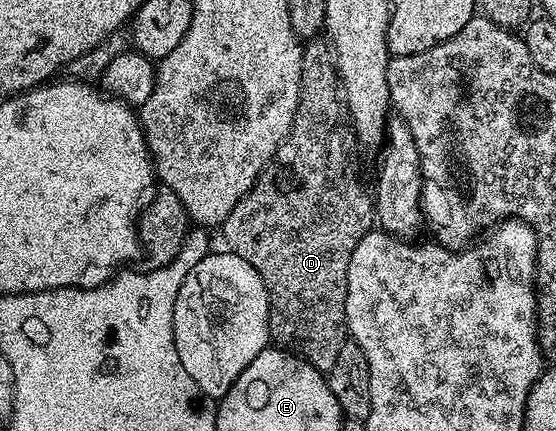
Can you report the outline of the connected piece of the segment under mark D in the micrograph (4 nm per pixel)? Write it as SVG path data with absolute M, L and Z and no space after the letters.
M310 40L305 43L302 51L302 71L300 72L300 96L296 104L296 116L290 129L290 134L280 144L274 154L274 159L262 171L253 188L240 199L236 208L223 220L220 227L222 238L226 241L225 249L229 253L240 256L240 260L248 260L252 268L264 280L264 288L268 292L270 301L270 337L281 349L297 354L306 362L311 362L317 370L329 372L332 364L336 364L336 355L348 340L346 328L346 297L348 296L348 264L352 264L352 252L356 252L356 244L360 244L363 236L370 233L376 222L374 213L374 199L371 191L366 191L358 183L358 174L350 167L350 158L346 155L346 134L348 138L348 118L344 113L344 103L338 85L338 70L334 67L332 51L325 41Z

